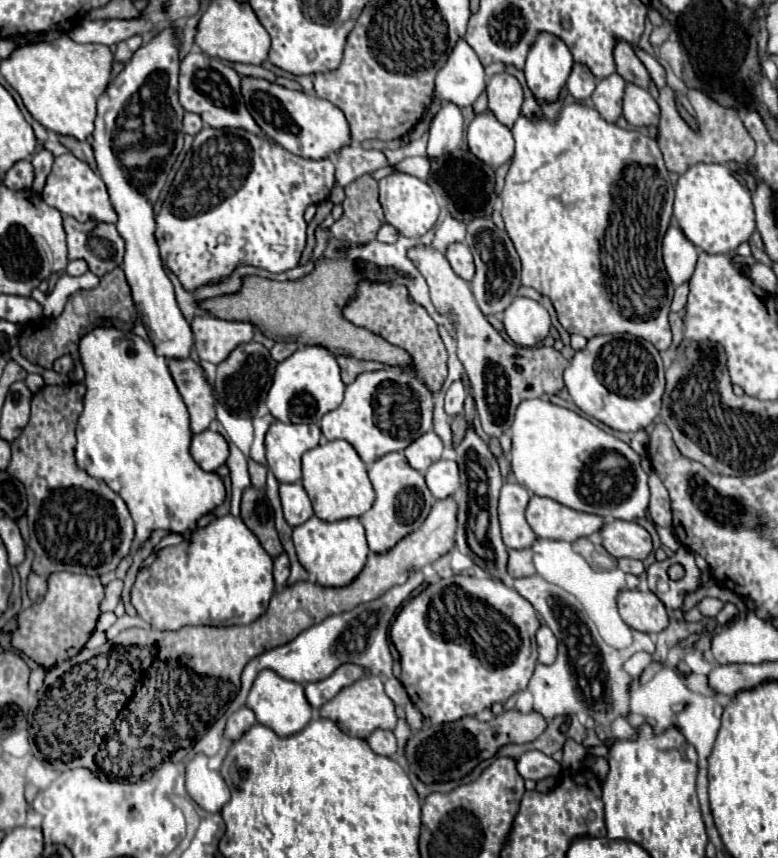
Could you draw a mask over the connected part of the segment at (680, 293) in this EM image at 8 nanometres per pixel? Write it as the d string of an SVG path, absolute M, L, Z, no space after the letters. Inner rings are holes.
M689 281L683 283L683 285L679 285L679 287L675 289L675 297L673 297L673 303L671 303L671 311L683 309L685 303L687 303L687 295L689 295Z

